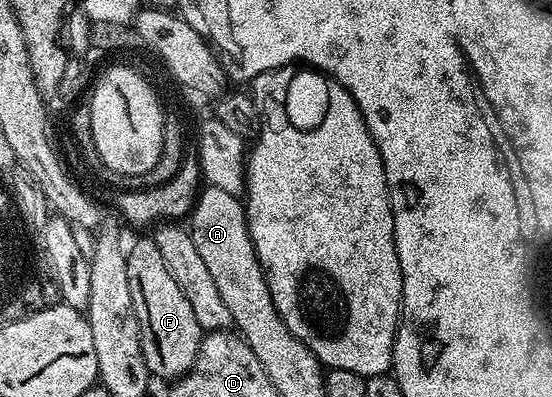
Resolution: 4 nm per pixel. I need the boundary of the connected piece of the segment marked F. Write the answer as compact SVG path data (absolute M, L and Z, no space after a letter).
M155 239L138 241L132 249L127 249L126 255L126 279L130 281L130 298L138 318L142 358L146 358L146 366L153 377L175 381L192 367L196 351L200 349L200 323L194 318L190 302L186 302L186 294L182 294L178 282L174 282L170 270L166 270L162 250L158 250Z

